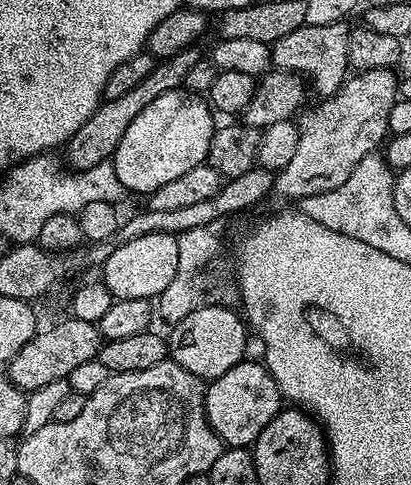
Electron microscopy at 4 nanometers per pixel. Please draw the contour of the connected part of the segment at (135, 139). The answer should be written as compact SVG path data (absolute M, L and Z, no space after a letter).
M185 88L156 96L156 100L128 124L128 132L124 132L114 153L116 180L120 180L123 191L149 196L164 184L205 163L216 129L214 118L216 114L209 101Z

